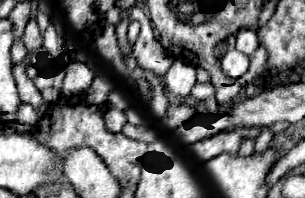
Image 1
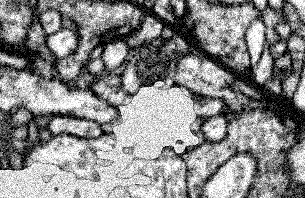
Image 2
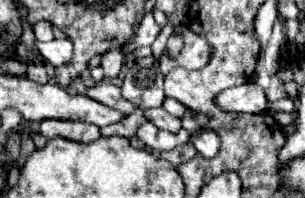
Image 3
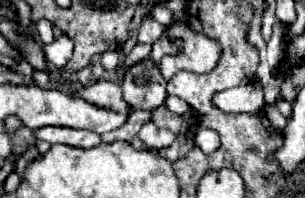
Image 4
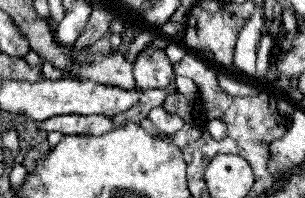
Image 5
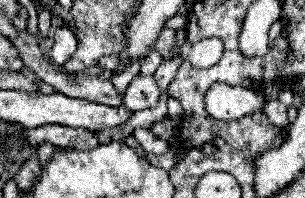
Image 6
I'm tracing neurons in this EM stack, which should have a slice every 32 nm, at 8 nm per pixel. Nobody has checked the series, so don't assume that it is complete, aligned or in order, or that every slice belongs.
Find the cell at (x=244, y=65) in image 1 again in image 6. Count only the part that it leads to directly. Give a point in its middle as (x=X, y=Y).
(x=65, y=43)

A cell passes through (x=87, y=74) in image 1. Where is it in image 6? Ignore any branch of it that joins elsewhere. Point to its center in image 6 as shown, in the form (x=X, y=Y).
(x=222, y=102)

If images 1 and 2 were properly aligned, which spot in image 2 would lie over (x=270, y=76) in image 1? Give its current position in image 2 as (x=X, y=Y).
(x=26, y=56)

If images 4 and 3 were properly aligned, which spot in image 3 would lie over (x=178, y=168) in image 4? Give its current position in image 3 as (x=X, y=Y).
(x=180, y=173)

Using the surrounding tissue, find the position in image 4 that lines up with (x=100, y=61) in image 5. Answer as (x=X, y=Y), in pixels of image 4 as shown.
(x=88, y=84)

